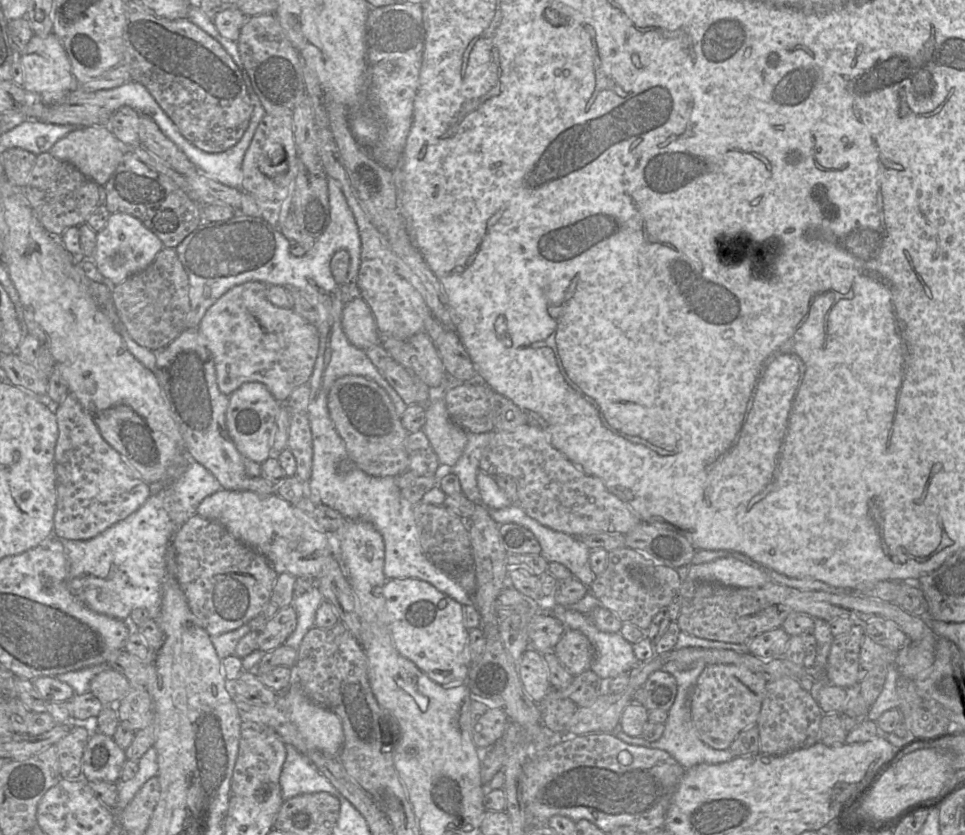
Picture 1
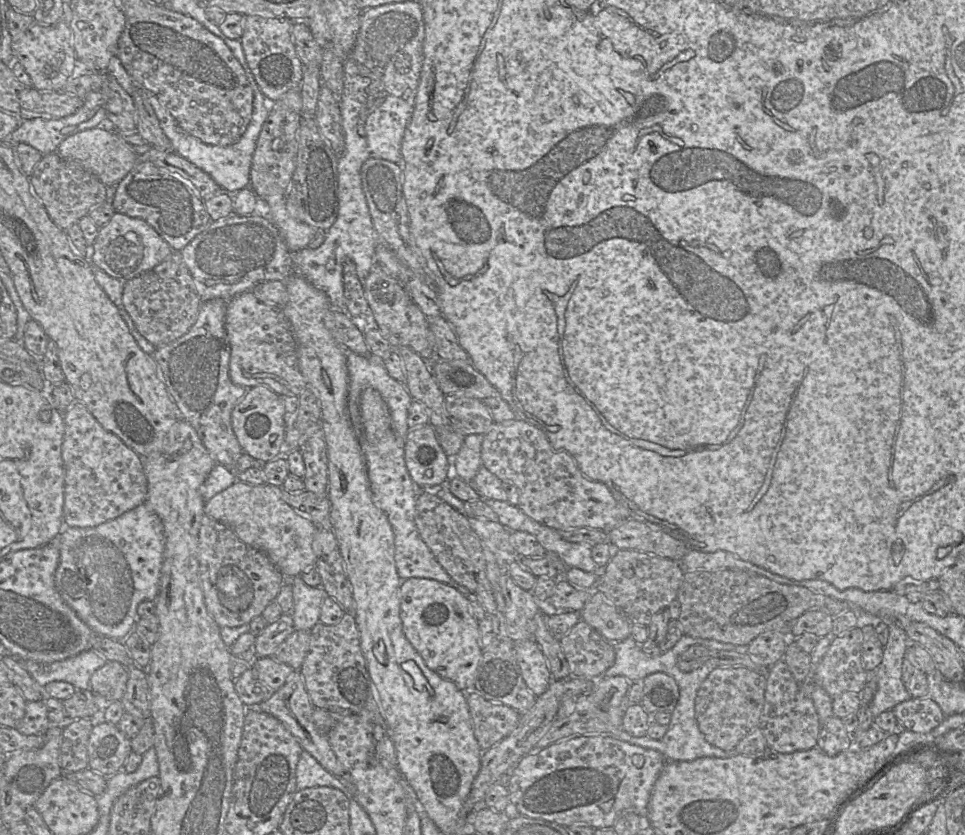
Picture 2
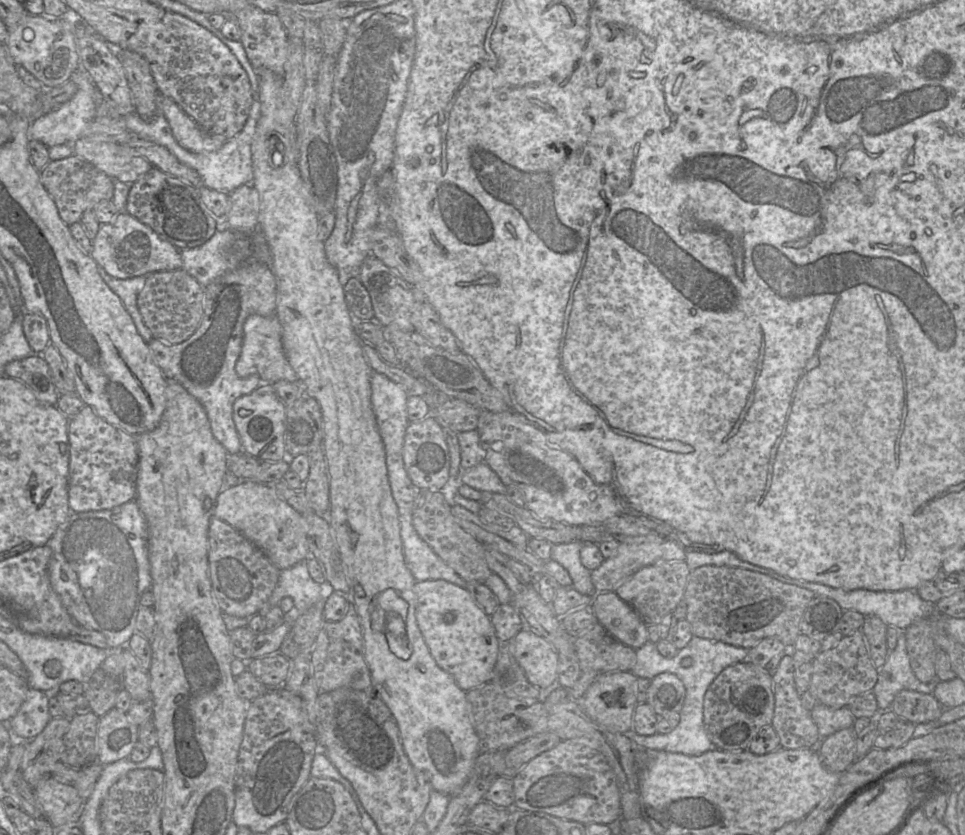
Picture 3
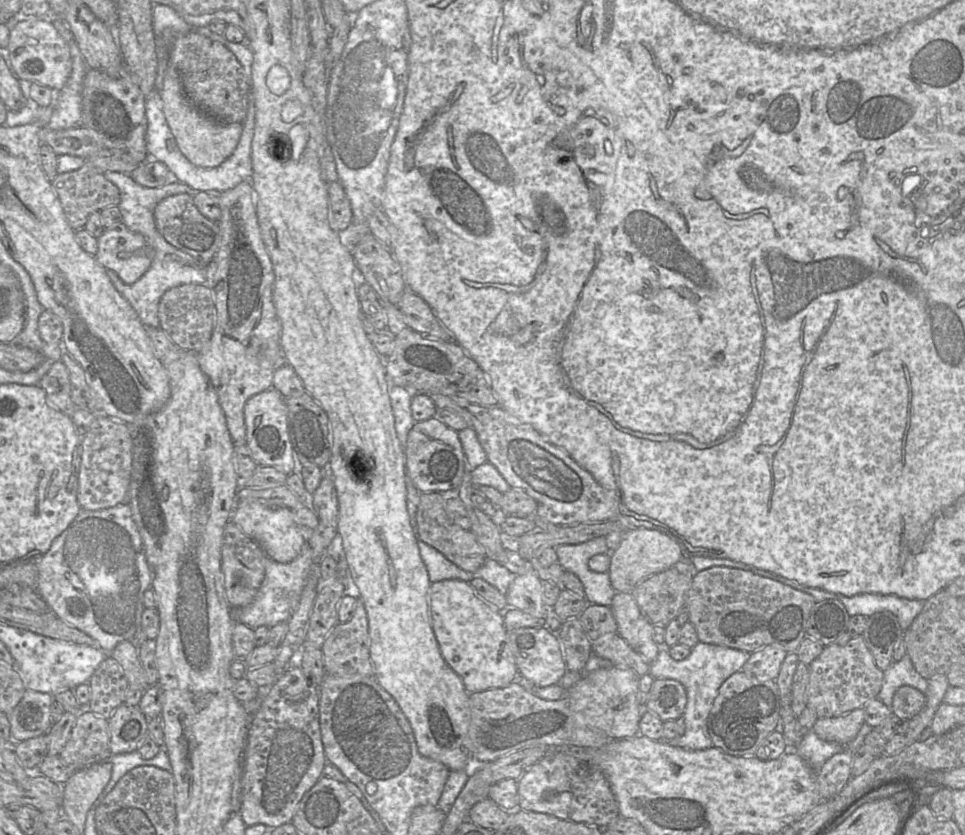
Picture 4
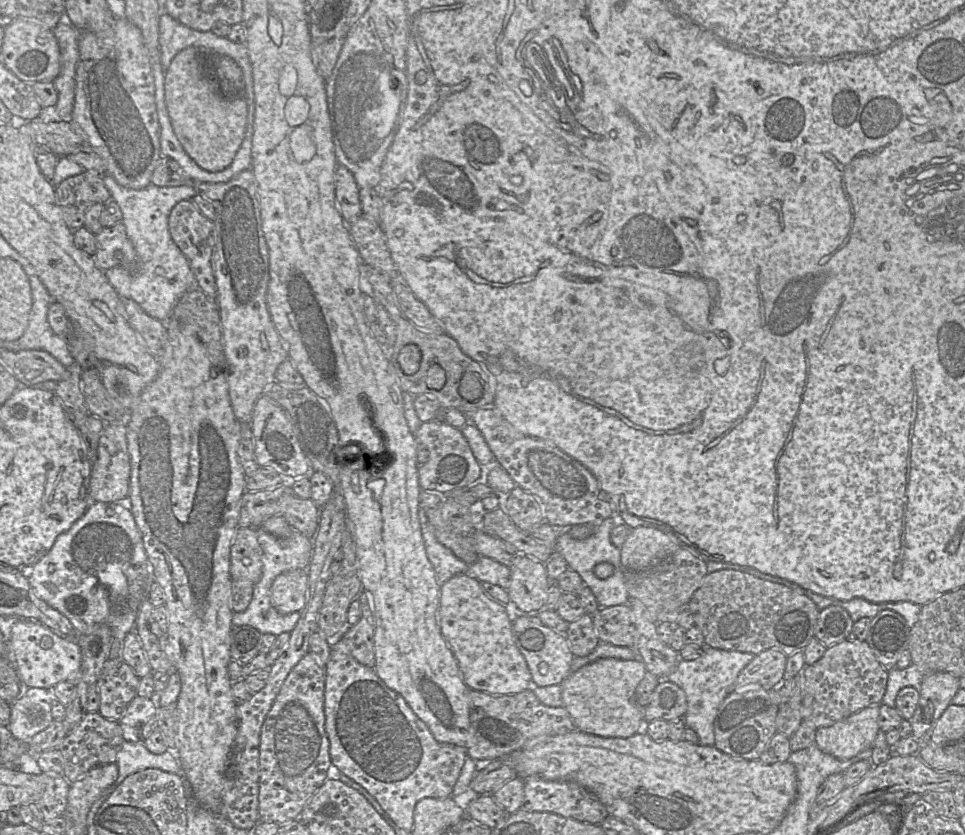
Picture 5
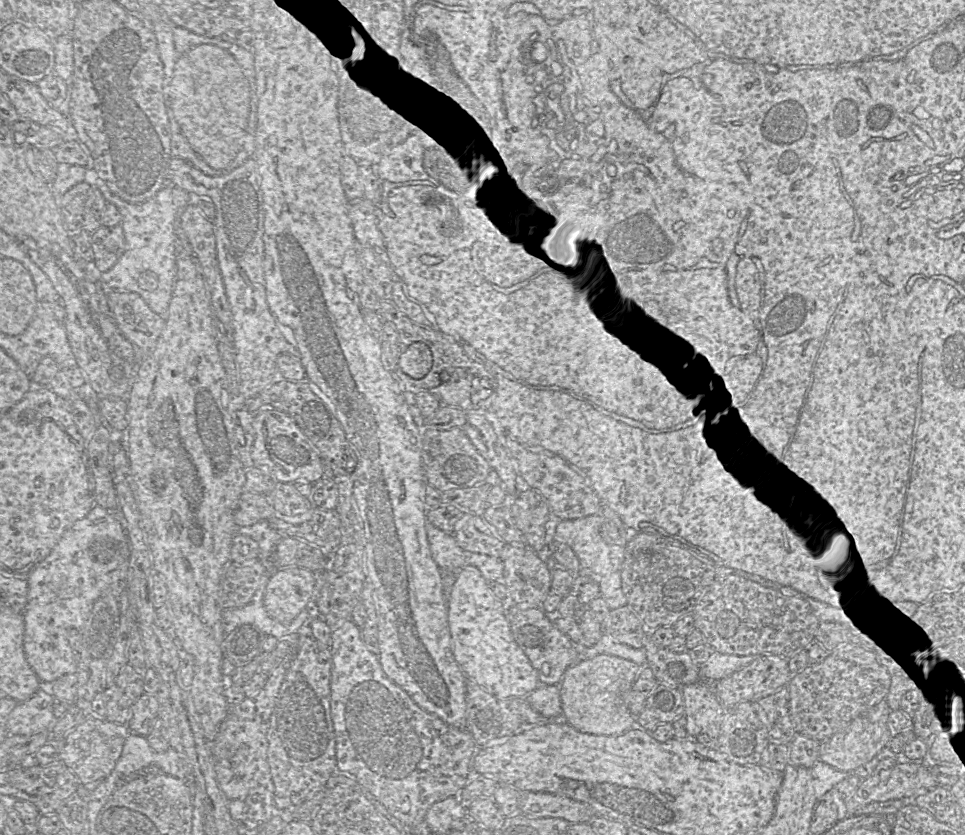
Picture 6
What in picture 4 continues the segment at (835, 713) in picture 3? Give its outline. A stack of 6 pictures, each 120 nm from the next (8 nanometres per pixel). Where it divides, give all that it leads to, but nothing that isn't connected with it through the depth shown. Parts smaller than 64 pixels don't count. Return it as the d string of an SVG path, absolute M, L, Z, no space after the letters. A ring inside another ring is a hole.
M813 729L809 730L802 738L798 746L795 748L795 751L810 765L810 767L818 771L818 769L833 755L843 752L843 751L850 751L852 753L852 750L846 750L846 746L842 745L838 742L829 742L820 739L816 733L813 731Z

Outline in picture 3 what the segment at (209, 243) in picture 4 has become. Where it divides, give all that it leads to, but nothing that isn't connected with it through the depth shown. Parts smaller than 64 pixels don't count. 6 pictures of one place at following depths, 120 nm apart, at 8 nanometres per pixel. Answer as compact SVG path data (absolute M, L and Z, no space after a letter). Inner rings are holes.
M156 167L131 184L126 212L179 250L199 247L217 231L217 220L202 202L200 189Z

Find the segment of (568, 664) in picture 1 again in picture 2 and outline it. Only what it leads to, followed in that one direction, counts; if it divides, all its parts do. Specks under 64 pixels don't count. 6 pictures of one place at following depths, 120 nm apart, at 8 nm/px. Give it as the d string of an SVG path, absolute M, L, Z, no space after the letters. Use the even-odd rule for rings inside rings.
M582 620L559 642L573 677L599 679L615 663L613 644Z

